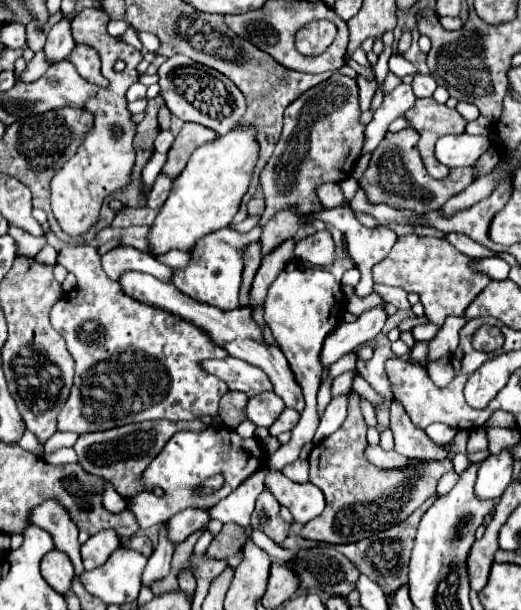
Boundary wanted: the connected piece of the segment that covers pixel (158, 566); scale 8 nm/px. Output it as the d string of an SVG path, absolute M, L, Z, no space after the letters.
M164 522L162 528L160 528L158 548L156 548L154 554L148 558L148 564L146 564L146 568L144 568L142 586L148 586L148 588L150 588L154 582L158 582L158 580L162 580L164 576L168 576L174 548L176 548L176 544L172 544L172 540L168 540L168 522Z

